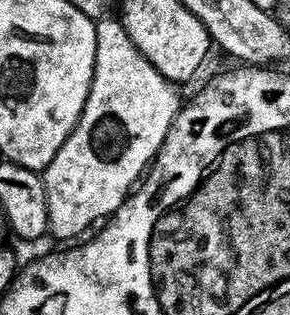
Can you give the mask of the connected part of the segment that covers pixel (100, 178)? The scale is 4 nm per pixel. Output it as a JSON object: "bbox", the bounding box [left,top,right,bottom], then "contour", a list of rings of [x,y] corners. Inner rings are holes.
{"bbox":[43,19,179,239],"contour":[[[101,19],[96,22],[96,26],[95,71],[87,103],[83,103],[83,111],[73,133],[67,135],[55,159],[51,159],[51,163],[43,170],[49,233],[57,237],[73,237],[69,239],[80,238],[80,233],[88,225],[96,226],[112,217],[117,208],[125,202],[131,190],[138,184],[139,178],[150,168],[179,108],[177,93],[173,90],[176,89],[174,82],[168,81],[163,75],[159,75],[159,71],[155,71],[150,61],[137,50],[135,43],[131,43],[120,20]]]}

